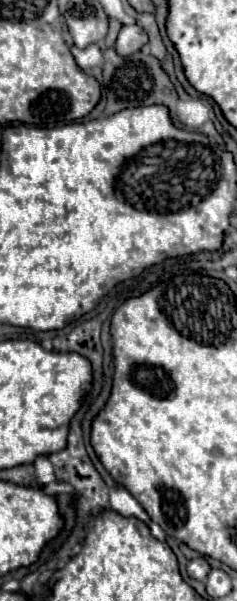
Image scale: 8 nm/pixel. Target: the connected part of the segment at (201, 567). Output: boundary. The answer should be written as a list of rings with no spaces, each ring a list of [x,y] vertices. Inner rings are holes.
[[[198,557],[198,559],[192,559],[188,563],[188,575],[192,579],[198,579],[198,581],[206,581],[206,575],[210,573],[210,565],[204,557]]]

